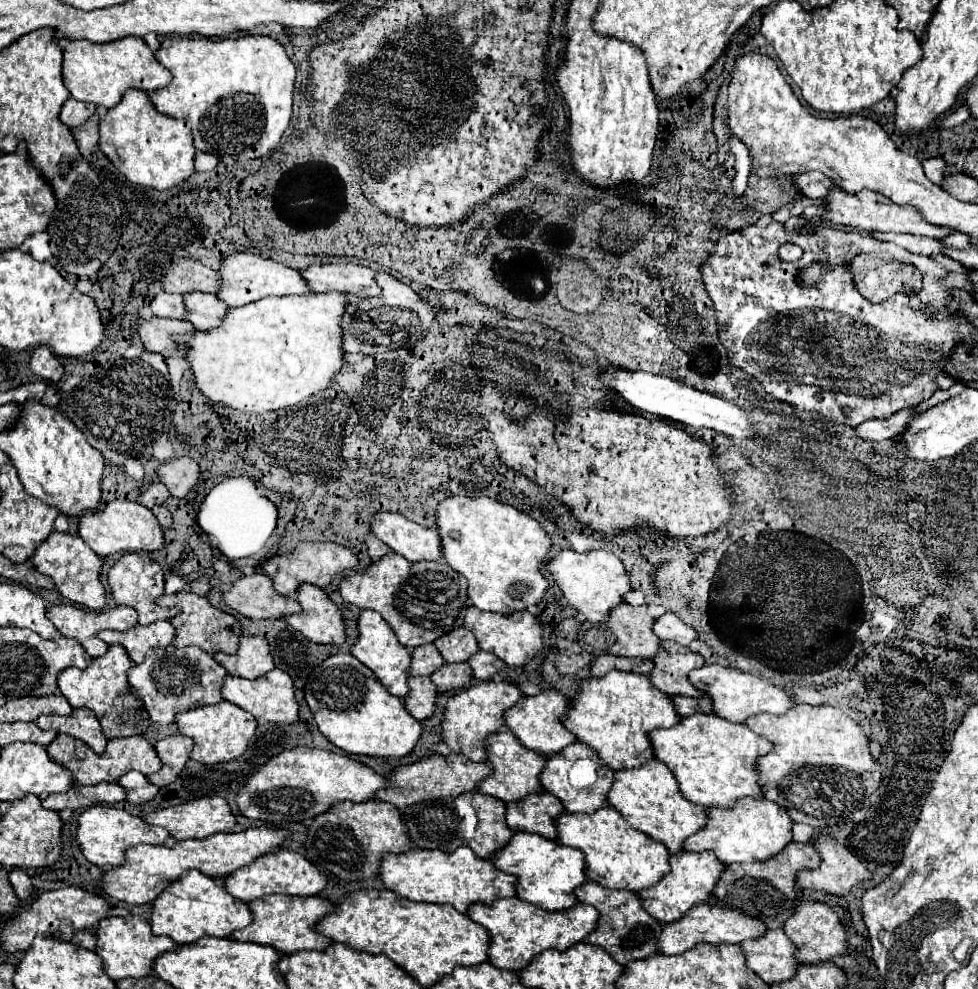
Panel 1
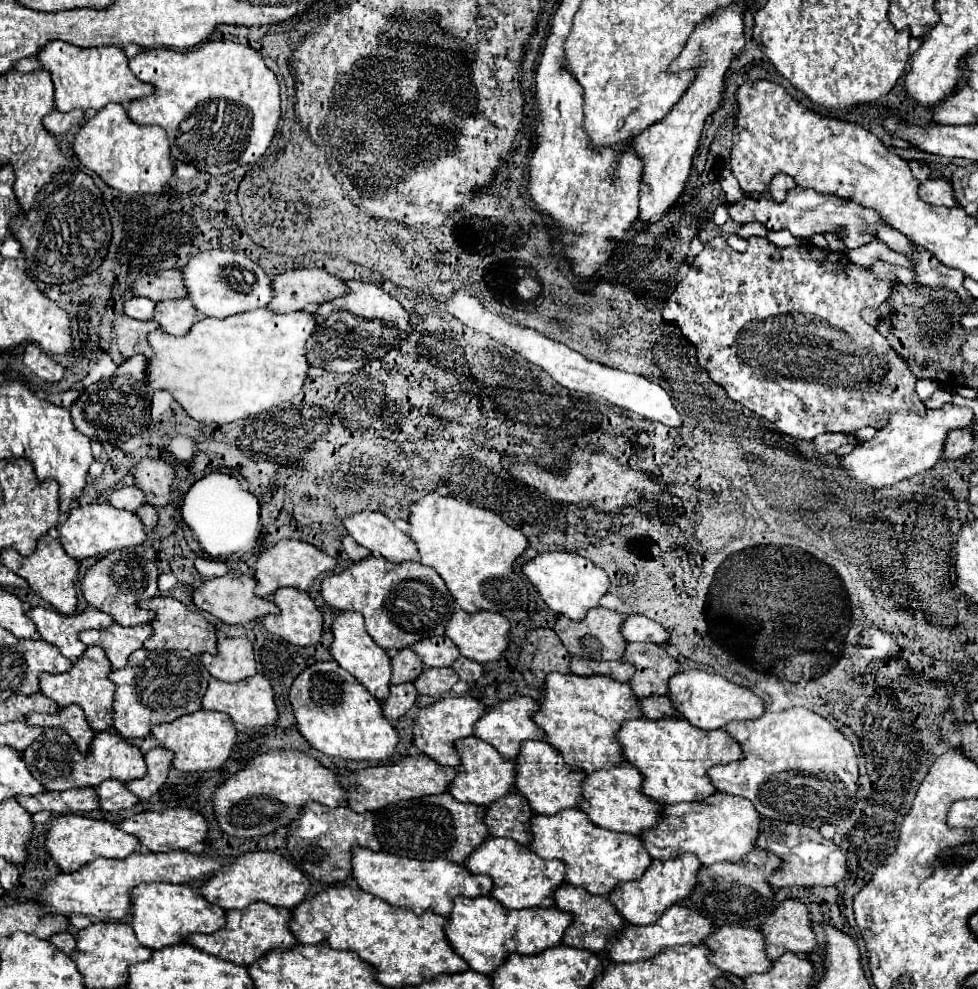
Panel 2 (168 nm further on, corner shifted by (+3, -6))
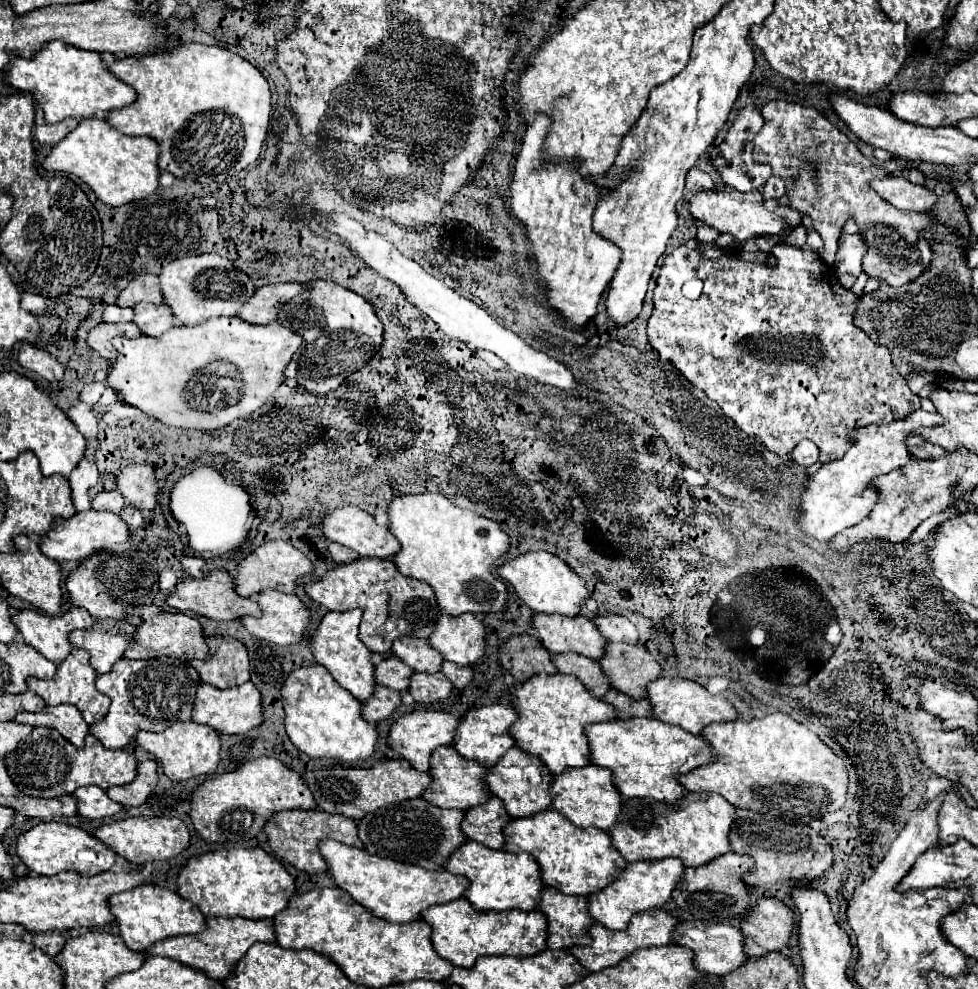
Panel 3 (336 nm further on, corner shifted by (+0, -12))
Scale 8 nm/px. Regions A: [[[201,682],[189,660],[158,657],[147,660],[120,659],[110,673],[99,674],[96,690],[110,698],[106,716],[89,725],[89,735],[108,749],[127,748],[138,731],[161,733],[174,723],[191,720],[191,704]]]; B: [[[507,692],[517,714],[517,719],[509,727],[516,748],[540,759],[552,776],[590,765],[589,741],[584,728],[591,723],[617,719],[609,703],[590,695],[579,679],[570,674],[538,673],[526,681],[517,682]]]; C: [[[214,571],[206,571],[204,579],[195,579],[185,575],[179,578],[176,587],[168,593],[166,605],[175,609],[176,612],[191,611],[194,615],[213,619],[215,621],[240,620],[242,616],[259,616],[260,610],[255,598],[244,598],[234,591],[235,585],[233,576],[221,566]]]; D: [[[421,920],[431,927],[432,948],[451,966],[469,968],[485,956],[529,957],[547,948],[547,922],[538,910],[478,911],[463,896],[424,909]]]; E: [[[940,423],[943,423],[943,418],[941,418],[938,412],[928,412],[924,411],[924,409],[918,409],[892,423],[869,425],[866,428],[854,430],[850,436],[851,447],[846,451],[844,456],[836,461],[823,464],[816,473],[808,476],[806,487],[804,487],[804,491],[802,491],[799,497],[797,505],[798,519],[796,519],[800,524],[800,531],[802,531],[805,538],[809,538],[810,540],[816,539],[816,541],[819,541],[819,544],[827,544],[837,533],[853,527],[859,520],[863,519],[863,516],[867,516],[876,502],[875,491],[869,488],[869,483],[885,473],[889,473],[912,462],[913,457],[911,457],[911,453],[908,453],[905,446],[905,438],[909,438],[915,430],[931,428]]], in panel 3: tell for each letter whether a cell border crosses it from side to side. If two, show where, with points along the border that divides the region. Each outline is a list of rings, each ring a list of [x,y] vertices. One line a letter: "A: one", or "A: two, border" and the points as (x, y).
A: one
B: one
C: one
D: one
E: one

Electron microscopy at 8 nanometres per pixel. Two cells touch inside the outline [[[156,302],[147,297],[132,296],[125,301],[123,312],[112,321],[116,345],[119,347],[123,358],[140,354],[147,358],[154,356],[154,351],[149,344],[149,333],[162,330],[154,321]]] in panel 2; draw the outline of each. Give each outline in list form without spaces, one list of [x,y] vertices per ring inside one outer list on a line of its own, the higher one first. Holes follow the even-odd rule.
[[[132,296],[125,301],[123,312],[132,318],[139,320],[154,320],[156,302],[147,297]]]
[[[122,314],[112,321],[112,329],[123,358],[130,359],[137,354],[152,358],[154,351],[149,344],[149,333],[162,327],[154,320],[139,320]]]

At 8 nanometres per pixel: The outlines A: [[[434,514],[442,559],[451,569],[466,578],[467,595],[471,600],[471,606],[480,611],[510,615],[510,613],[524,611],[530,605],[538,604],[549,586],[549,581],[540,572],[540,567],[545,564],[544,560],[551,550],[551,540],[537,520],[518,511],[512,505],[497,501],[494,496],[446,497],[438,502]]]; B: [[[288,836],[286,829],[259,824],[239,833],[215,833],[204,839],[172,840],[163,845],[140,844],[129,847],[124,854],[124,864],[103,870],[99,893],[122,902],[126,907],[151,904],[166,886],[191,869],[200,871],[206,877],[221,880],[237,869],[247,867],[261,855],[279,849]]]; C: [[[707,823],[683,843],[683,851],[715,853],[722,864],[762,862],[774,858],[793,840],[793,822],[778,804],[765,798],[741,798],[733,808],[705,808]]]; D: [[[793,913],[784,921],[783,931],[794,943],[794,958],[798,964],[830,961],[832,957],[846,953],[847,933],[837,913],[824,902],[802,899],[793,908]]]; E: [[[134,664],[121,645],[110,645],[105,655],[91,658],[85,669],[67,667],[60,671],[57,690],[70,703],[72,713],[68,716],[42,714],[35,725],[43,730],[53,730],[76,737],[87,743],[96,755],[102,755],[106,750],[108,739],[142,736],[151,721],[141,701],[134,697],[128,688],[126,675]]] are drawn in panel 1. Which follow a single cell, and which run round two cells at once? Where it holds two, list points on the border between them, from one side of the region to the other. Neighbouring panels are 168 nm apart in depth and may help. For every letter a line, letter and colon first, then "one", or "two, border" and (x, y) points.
A: one
B: one
C: one
D: one
E: two, border (73, 709), (81, 706), (89, 708), (99, 722), (101, 731), (108, 738)

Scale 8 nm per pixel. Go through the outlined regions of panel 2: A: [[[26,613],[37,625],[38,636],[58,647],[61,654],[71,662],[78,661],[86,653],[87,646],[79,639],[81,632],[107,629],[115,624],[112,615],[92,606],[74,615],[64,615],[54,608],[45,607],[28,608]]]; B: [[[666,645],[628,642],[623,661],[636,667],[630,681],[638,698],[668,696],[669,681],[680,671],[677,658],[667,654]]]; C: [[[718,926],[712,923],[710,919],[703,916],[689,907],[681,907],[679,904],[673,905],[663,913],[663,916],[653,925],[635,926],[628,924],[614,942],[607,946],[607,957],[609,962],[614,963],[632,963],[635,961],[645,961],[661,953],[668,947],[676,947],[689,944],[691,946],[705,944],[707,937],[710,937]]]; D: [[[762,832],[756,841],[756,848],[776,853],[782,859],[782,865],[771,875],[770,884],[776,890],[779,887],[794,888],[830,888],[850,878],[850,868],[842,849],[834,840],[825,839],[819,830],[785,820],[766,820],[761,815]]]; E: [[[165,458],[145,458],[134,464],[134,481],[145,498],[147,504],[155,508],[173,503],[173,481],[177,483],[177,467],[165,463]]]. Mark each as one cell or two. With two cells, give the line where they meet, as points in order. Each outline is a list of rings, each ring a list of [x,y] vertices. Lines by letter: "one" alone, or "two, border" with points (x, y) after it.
A: one
B: one
C: one
D: one
E: one

